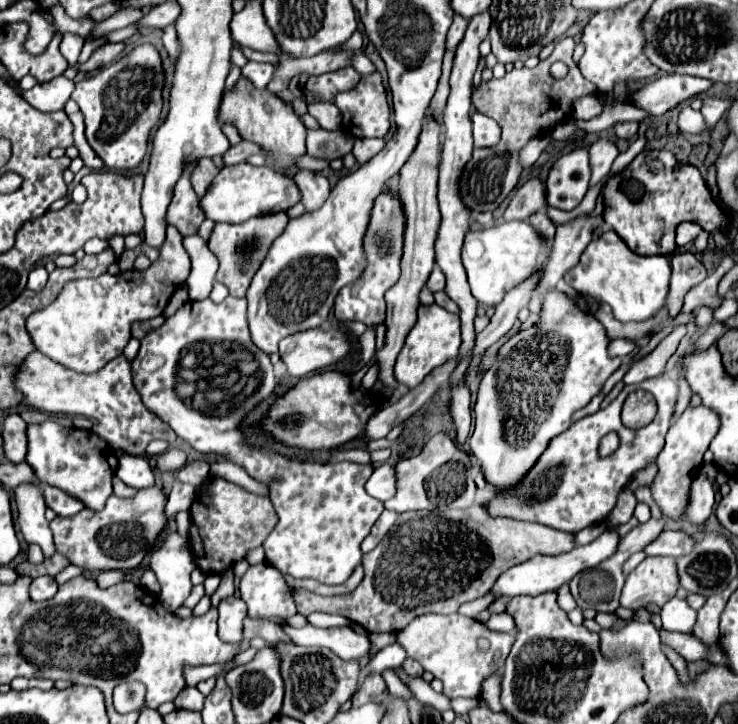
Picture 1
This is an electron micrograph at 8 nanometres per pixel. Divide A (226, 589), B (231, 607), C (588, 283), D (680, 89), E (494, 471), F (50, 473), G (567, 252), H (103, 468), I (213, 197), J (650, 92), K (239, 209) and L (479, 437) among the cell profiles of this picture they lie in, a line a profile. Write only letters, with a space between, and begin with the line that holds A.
A
B
C
D J
E L
F H
G
I K

